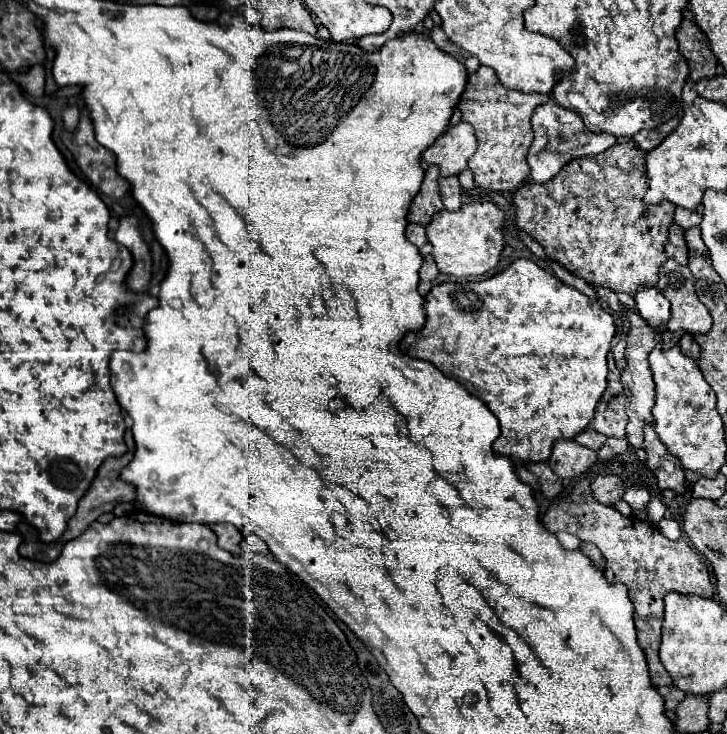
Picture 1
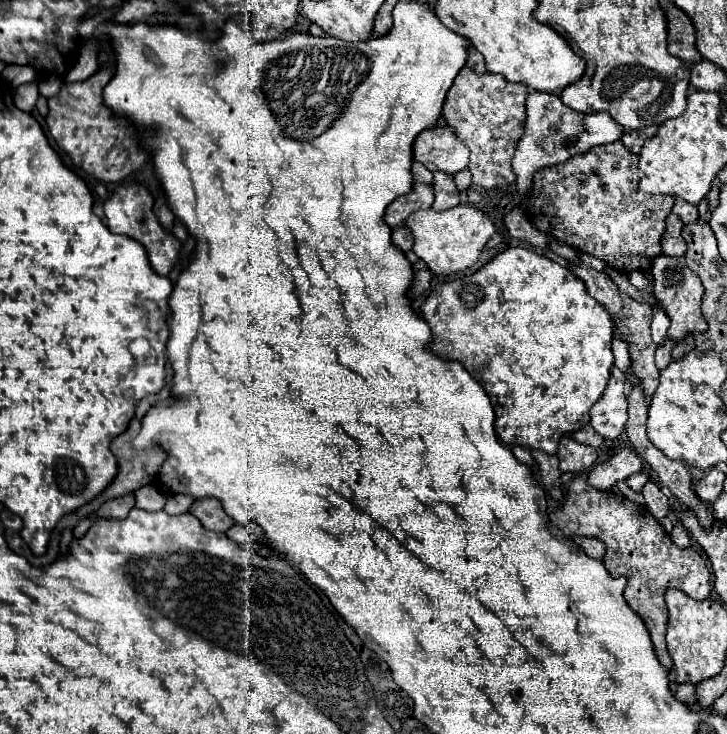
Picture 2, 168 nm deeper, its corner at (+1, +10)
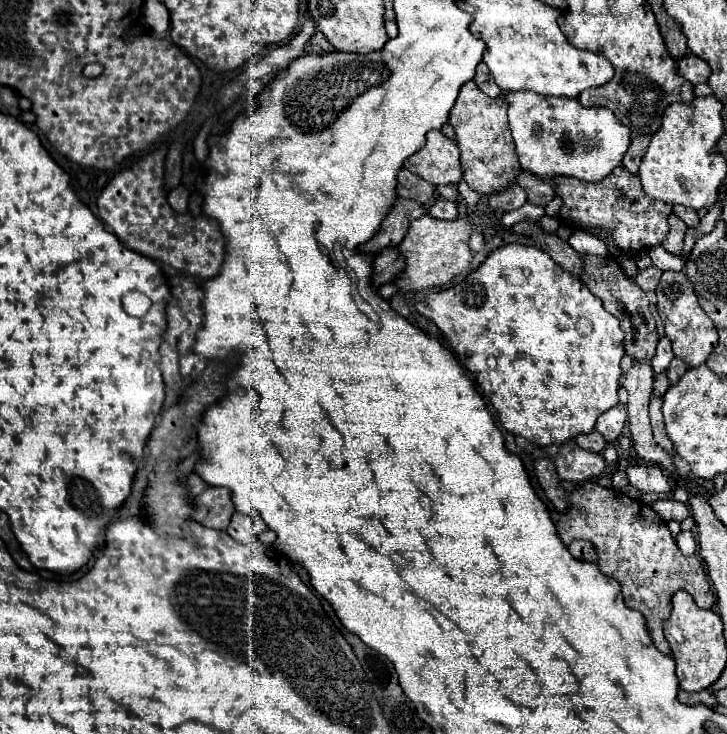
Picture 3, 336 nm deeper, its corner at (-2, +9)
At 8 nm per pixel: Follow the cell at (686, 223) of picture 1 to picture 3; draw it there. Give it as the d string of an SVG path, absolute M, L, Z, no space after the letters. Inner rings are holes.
M674 206L674 214L688 226L688 228L696 228L698 222L700 222L700 216L694 208L688 208L688 206Z

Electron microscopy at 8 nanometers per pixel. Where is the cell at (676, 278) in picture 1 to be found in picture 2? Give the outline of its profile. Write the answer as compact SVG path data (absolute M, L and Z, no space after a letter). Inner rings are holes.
M657 255L651 265L653 273L653 285L655 285L655 295L661 301L663 309L667 311L671 325L669 325L669 337L673 341L683 339L689 333L695 331L707 331L707 323L701 313L701 299L703 299L703 285L701 279L685 265L683 257L671 257L671 255Z

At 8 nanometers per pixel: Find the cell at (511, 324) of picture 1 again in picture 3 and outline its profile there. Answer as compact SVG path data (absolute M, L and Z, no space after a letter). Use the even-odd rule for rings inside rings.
M518 242L506 244L502 248L496 248L494 252L488 254L488 258L472 272L468 274L460 284L442 290L442 292L432 292L428 294L424 300L416 302L416 310L428 318L430 322L434 322L438 326L438 330L442 332L442 336L448 340L452 352L458 356L458 362L470 372L474 374L474 382L480 386L482 394L488 398L488 402L496 408L502 426L518 436L524 436L528 440L532 440L538 446L550 446L550 444L562 444L568 438L574 438L578 434L586 434L594 430L594 424L598 420L598 416L606 410L610 410L612 406L618 404L618 378L622 376L622 368L620 368L620 360L624 356L624 332L620 330L620 322L602 306L600 298L596 298L576 276L572 276L568 270L564 270L562 266L558 266L544 250L538 250L534 246L524 246Z

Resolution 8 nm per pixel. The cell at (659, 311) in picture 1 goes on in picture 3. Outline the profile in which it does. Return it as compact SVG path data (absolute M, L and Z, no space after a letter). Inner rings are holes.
M664 336L660 342L658 342L658 348L656 348L656 356L652 358L652 368L654 368L654 376L658 376L660 372L668 370L668 364L670 360L674 358L672 354L672 348L670 348L670 342L668 338Z

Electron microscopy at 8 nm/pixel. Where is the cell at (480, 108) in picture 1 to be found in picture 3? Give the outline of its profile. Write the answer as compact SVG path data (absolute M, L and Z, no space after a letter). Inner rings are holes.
M474 80L464 84L450 112L450 124L456 130L464 180L474 192L496 194L514 182L516 174L520 172L520 164L514 152L510 128L508 128L504 96L498 96L492 100L478 90Z

